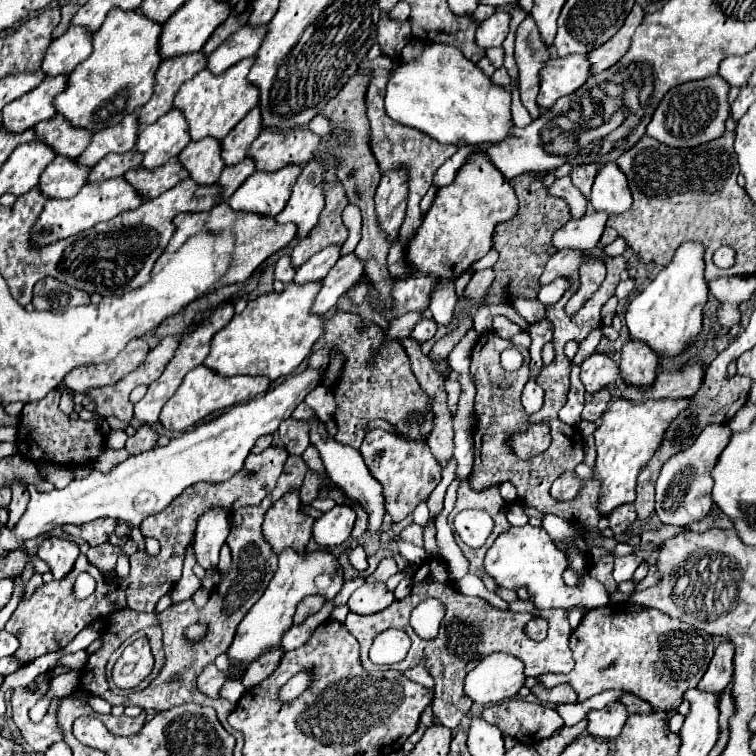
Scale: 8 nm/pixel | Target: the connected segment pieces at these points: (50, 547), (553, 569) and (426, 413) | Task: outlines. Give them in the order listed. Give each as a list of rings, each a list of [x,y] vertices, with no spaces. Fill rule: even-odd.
[[[46,536],[38,548],[38,556],[50,566],[56,580],[64,578],[72,570],[78,554],[80,550],[76,542],[58,536]]]
[[[530,524],[526,526],[510,526],[510,530],[502,532],[490,550],[486,552],[484,568],[486,572],[502,586],[510,590],[526,588],[530,594],[530,600],[538,608],[560,608],[560,606],[584,606],[591,610],[598,606],[606,606],[610,602],[610,596],[606,594],[604,586],[595,578],[586,574],[576,586],[566,586],[562,580],[562,572],[566,570],[566,554],[556,548],[556,544],[546,536],[542,528],[534,528]]]
[[[338,312],[332,320],[326,322],[324,336],[314,344],[312,350],[342,350],[344,366],[338,384],[332,390],[336,400],[336,442],[360,448],[362,436],[366,434],[364,420],[372,422],[378,418],[396,424],[398,432],[406,438],[426,440],[426,436],[432,430],[434,418],[430,410],[430,400],[420,390],[410,370],[406,350],[398,344],[398,340],[386,338],[386,332],[378,324],[362,318],[356,312]],[[378,332],[382,332],[382,340],[378,340]]]

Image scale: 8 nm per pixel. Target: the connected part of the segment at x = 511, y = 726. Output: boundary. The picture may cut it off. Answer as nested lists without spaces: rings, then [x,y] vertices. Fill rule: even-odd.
[[[504,700],[494,704],[484,710],[484,720],[496,724],[502,734],[512,736],[526,746],[534,746],[564,726],[564,720],[556,710],[526,700]]]

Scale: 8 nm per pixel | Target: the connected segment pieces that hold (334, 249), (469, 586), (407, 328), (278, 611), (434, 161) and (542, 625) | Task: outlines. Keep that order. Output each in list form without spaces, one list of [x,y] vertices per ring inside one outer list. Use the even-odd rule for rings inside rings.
[[[330,246],[330,248],[320,250],[318,254],[314,254],[304,266],[300,266],[300,268],[296,270],[294,282],[304,284],[304,282],[322,280],[322,278],[332,270],[332,266],[338,262],[340,250],[342,250],[342,246]]]
[[[466,574],[456,583],[457,589],[468,596],[476,596],[484,598],[490,604],[501,610],[509,610],[508,603],[496,596],[494,593],[489,592],[480,578],[473,574]]]
[[[426,310],[426,312],[410,312],[406,316],[400,316],[392,322],[392,326],[388,328],[388,336],[390,338],[398,338],[398,336],[406,336],[414,330],[414,324],[422,318],[432,318],[432,314]]]
[[[314,550],[306,552],[306,556],[298,556],[298,552],[280,552],[278,560],[278,570],[274,578],[270,580],[268,588],[264,590],[262,598],[250,608],[250,612],[244,616],[242,624],[238,626],[238,632],[234,636],[234,642],[228,650],[230,660],[240,666],[248,666],[256,656],[260,656],[264,650],[272,646],[280,646],[282,634],[292,626],[292,616],[296,610],[296,604],[308,596],[308,594],[320,594],[328,600],[332,600],[338,590],[342,588],[342,566],[338,564],[336,556],[330,554],[328,550]]]
[[[380,56],[376,60],[364,60],[360,64],[360,70],[370,72],[370,84],[366,90],[366,114],[370,122],[370,148],[374,152],[374,158],[378,160],[380,172],[386,174],[388,170],[394,168],[404,168],[408,172],[408,208],[406,208],[406,218],[400,230],[400,244],[404,246],[406,254],[406,244],[410,244],[410,236],[414,236],[416,228],[422,224],[422,212],[420,212],[420,200],[426,194],[426,190],[432,186],[434,172],[456,152],[456,146],[450,144],[440,144],[434,138],[426,136],[424,132],[418,132],[416,128],[402,126],[396,120],[390,120],[384,110],[384,96],[386,96],[386,76],[390,76],[390,66],[398,68],[398,60],[394,56]]]
[[[532,618],[528,624],[526,624],[526,632],[530,636],[534,636],[536,640],[542,640],[546,636],[546,630],[548,630],[548,620],[546,618]]]

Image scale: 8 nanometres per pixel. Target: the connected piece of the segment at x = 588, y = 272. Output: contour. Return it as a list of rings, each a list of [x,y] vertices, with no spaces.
[[[590,258],[590,260],[584,260],[580,264],[580,286],[578,290],[574,292],[574,296],[568,300],[566,304],[566,314],[574,314],[578,312],[584,302],[600,288],[602,280],[606,278],[606,266],[604,266],[604,260],[600,258]]]

